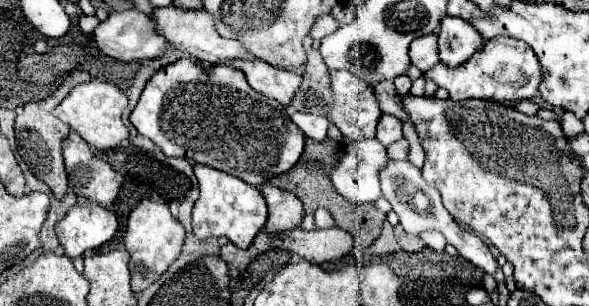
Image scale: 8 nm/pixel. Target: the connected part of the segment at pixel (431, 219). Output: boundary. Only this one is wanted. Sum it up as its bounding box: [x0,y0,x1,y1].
[379,161,499,277]

